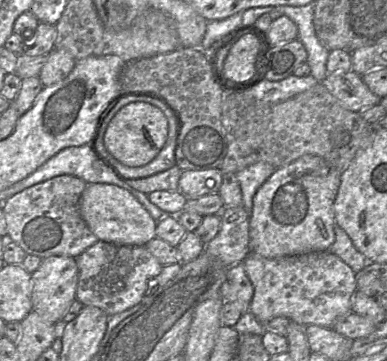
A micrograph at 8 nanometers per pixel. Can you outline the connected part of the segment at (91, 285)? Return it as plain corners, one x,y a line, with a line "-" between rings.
98,240
75,257
78,267
76,299
85,306
95,306
108,316
121,313
143,300
148,287
163,265
145,246
112,244

